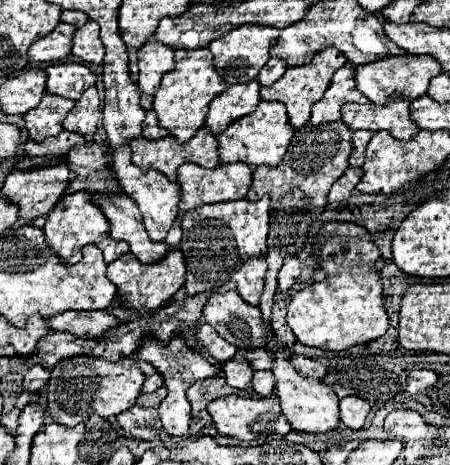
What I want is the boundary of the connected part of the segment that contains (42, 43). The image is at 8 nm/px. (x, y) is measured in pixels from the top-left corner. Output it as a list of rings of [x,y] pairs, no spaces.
[[[59,23],[49,35],[41,37],[29,47],[29,61],[45,63],[45,61],[59,61],[71,53],[71,39],[75,27],[69,23]]]

